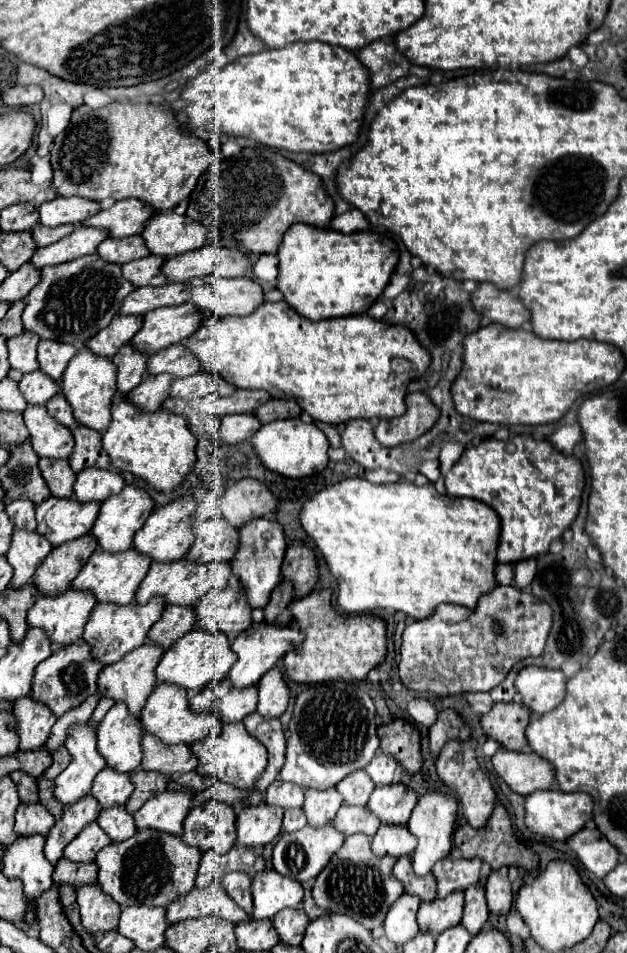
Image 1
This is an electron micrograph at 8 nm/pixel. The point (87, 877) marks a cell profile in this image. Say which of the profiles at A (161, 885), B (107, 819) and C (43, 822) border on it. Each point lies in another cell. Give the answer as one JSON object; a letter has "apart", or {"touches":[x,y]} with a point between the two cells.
{"A":{"touches":[97,870]},"B":"apart","C":"apart"}

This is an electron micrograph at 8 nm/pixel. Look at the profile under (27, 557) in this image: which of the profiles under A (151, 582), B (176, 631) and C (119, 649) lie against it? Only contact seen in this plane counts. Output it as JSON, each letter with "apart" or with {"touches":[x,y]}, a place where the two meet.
{"A":"apart","B":"apart","C":"apart"}

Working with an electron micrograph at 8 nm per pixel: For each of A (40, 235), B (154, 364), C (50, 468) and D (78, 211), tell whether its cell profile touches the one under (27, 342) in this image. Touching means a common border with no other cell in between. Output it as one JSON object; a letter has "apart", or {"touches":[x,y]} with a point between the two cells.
{"A":"apart","B":"apart","C":"apart","D":"apart"}

